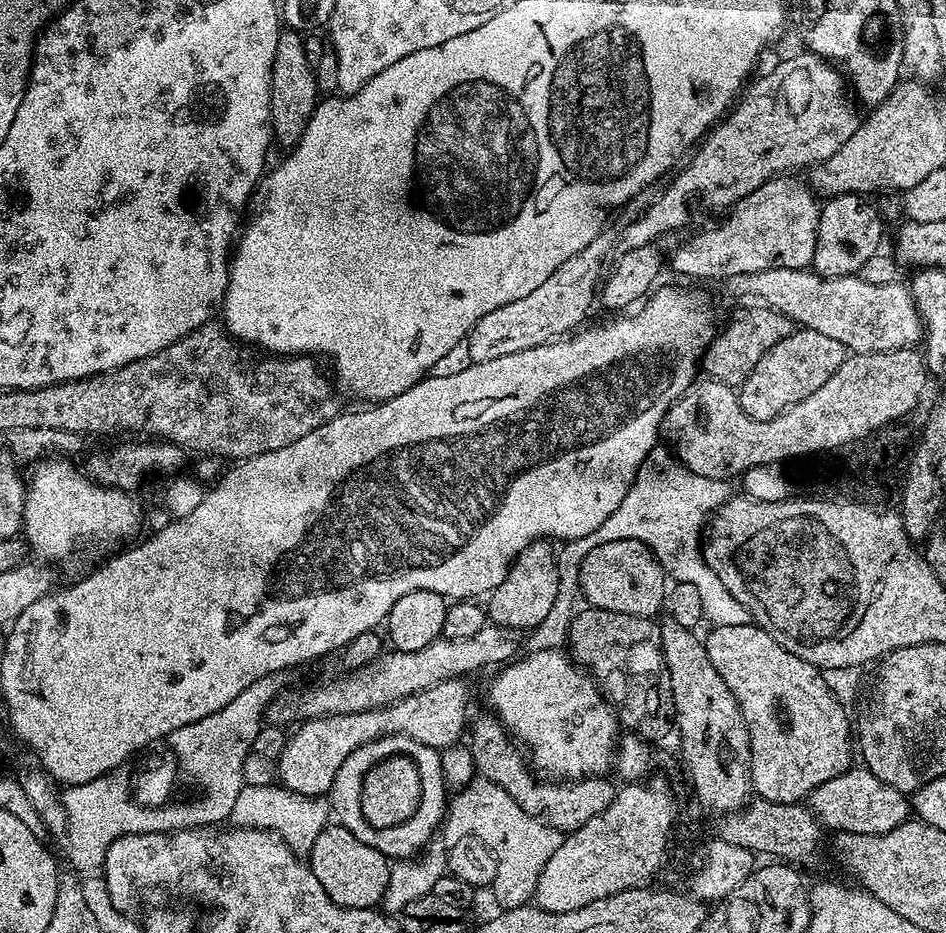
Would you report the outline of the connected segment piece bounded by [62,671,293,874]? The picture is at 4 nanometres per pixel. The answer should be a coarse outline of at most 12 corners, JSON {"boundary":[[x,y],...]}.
{"boundary":[[293,673],[266,674],[166,737],[200,787],[141,804],[121,774],[63,789],[66,841],[84,874],[118,838],[227,821],[260,712]]}

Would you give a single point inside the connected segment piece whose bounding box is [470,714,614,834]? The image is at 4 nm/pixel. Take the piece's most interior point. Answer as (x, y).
(566, 806)

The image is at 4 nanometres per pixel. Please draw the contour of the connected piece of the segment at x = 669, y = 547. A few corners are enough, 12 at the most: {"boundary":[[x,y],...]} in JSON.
{"boundary":[[649,459],[596,542],[637,540],[713,625],[749,623],[702,533],[729,481]]}

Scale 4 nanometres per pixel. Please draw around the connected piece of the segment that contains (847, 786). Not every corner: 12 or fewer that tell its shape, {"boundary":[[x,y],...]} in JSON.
{"boundary":[[863,766],[822,782],[810,807],[833,833],[886,834],[910,800]]}

